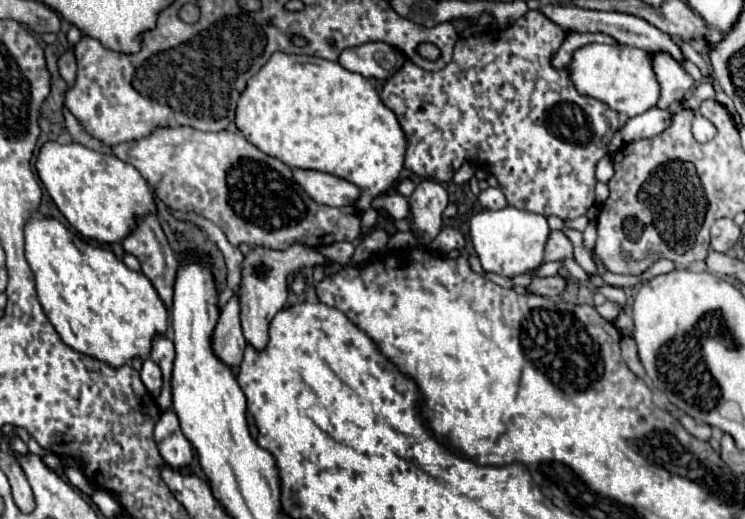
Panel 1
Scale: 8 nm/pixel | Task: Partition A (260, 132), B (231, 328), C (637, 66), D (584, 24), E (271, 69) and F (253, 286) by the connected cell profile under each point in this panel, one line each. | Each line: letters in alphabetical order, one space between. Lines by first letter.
A E
B
C
D
F

